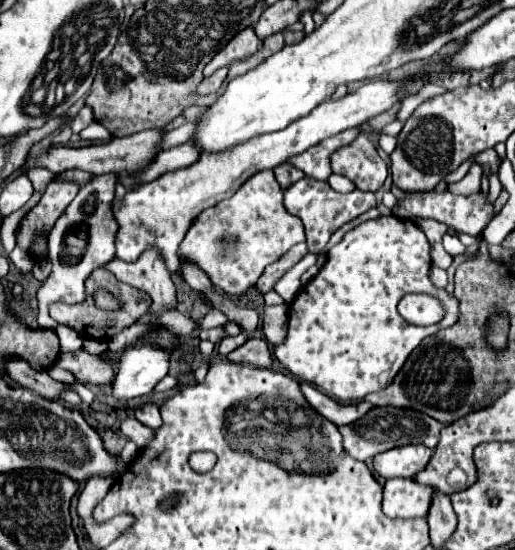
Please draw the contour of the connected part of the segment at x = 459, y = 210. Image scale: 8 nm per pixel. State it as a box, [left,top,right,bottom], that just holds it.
[391,160,495,236]

